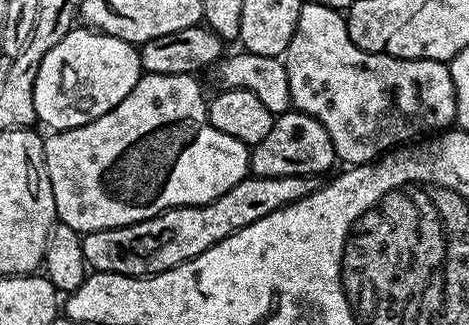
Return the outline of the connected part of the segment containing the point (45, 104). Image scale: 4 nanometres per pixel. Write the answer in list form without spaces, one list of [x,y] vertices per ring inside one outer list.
[[[73,28],[66,36],[62,36],[62,40],[58,40],[58,44],[54,44],[54,48],[50,48],[50,52],[46,52],[42,68],[38,68],[38,80],[34,80],[34,108],[37,119],[41,123],[45,122],[49,126],[47,129],[52,132],[90,124],[98,120],[98,116],[106,116],[106,112],[122,104],[122,100],[130,96],[140,77],[140,51],[133,43],[102,34],[99,30]]]

